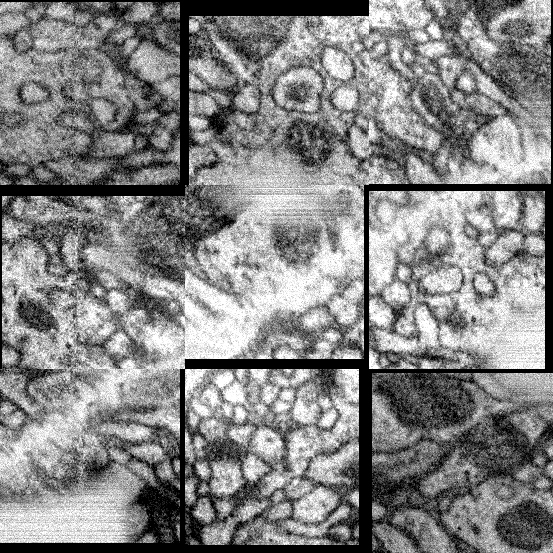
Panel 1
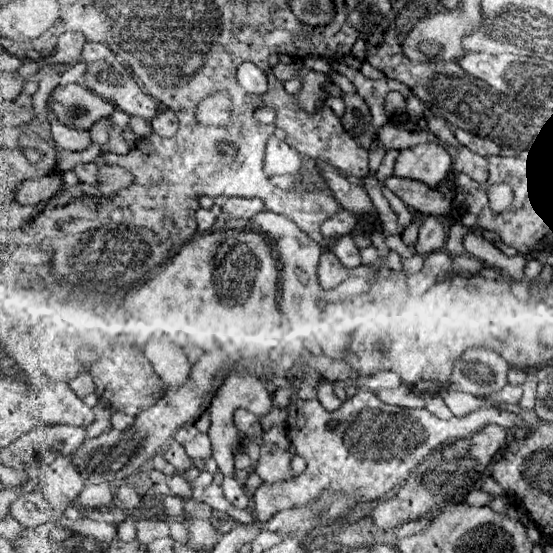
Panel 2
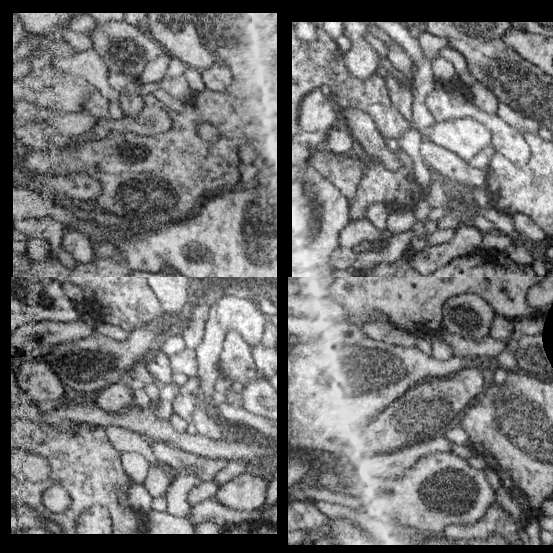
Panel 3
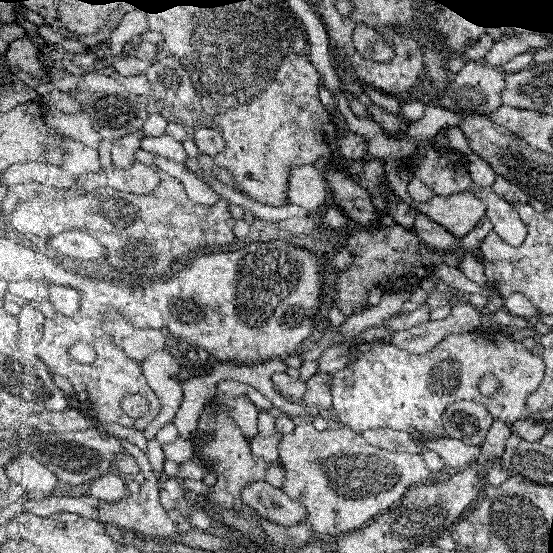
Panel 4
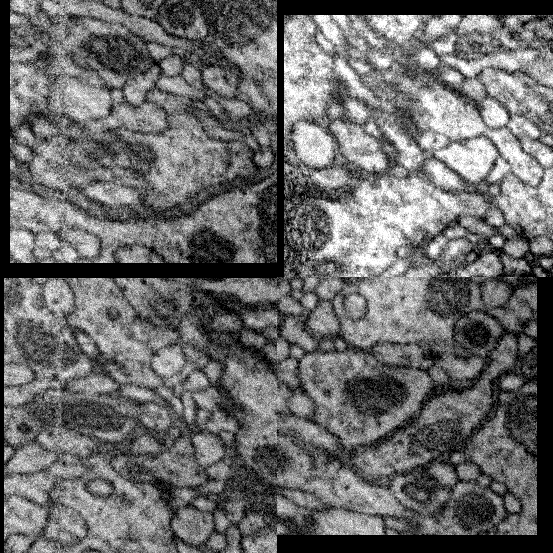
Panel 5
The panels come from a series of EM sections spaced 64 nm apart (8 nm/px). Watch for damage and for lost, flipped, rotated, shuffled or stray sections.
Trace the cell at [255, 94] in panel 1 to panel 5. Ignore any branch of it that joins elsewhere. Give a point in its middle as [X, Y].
[222, 82]

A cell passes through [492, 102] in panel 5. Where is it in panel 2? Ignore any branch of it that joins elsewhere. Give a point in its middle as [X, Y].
[439, 127]

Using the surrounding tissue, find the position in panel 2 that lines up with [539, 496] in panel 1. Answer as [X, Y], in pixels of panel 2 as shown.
[497, 519]

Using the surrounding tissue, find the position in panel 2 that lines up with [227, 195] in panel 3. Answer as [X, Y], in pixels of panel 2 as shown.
[189, 239]

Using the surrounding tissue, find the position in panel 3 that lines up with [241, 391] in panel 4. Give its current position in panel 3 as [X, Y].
[246, 296]

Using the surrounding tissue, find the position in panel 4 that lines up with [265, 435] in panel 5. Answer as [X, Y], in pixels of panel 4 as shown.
[228, 485]

